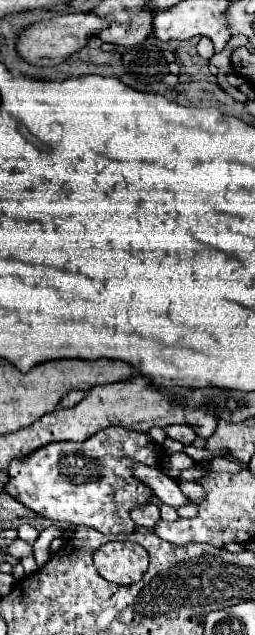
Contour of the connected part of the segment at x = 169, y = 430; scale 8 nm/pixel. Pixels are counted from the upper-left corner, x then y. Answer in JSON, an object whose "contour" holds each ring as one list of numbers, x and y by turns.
{"contour":[[182,424,182,426,166,426,166,434,168,434,170,438,186,444,186,446,192,444,192,442,198,438,196,432,194,432,190,426,186,426,186,424]]}

